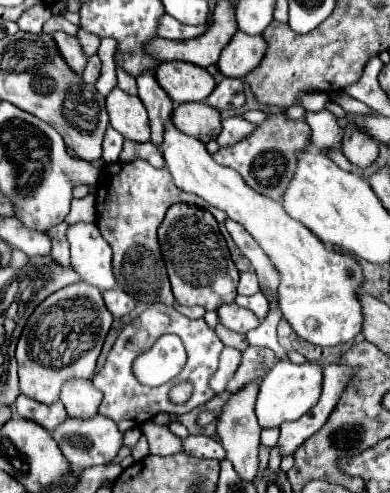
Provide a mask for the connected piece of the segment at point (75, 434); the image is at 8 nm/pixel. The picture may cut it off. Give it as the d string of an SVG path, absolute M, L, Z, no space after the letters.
M95 415L91 419L67 417L51 435L57 441L57 445L61 447L63 455L73 465L73 469L87 469L93 465L111 463L117 457L119 449L123 447L123 433L111 419L107 419L103 415Z

